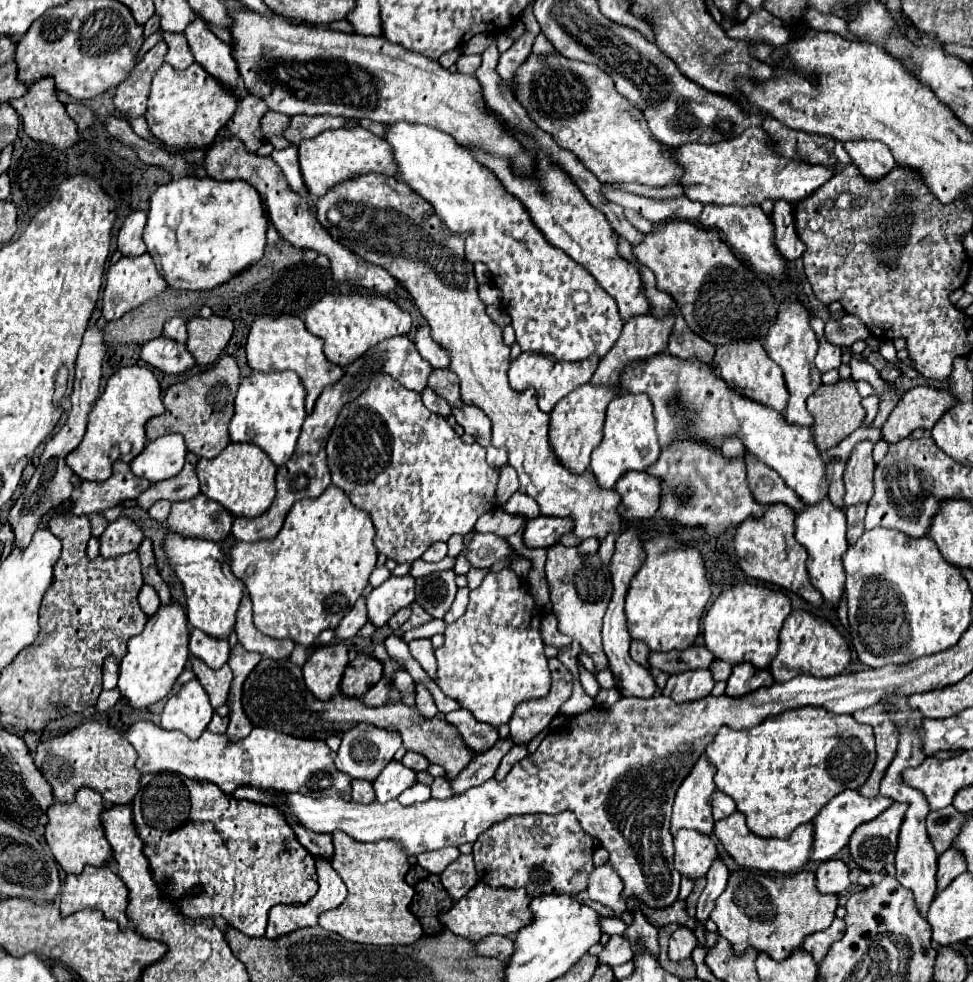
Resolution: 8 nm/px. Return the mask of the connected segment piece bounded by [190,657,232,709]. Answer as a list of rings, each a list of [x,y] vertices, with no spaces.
[[[190,657],[192,659],[192,669],[200,681],[200,685],[204,687],[204,691],[210,697],[210,705],[214,709],[226,705],[228,701],[228,693],[230,693],[230,683],[232,683],[232,671],[228,665],[224,665],[220,671],[212,671],[206,663],[200,663],[200,659]]]

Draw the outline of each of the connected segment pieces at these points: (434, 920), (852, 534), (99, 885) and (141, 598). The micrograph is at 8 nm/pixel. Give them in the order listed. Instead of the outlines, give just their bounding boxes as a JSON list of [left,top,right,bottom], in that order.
[[410,875,452,935],[846,505,866,543],[60,863,128,929],[138,585,160,615]]

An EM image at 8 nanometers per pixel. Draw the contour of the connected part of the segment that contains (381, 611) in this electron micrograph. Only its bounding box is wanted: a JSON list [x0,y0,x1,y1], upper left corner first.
[366,575,416,627]

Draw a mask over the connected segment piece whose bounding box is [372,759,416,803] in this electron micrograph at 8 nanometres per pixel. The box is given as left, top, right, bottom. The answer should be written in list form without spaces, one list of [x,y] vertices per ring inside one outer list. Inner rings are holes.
[[[390,761],[382,773],[374,779],[374,795],[376,803],[388,803],[390,799],[396,799],[404,787],[412,785],[416,781],[416,773],[408,767],[404,767],[400,761]]]

